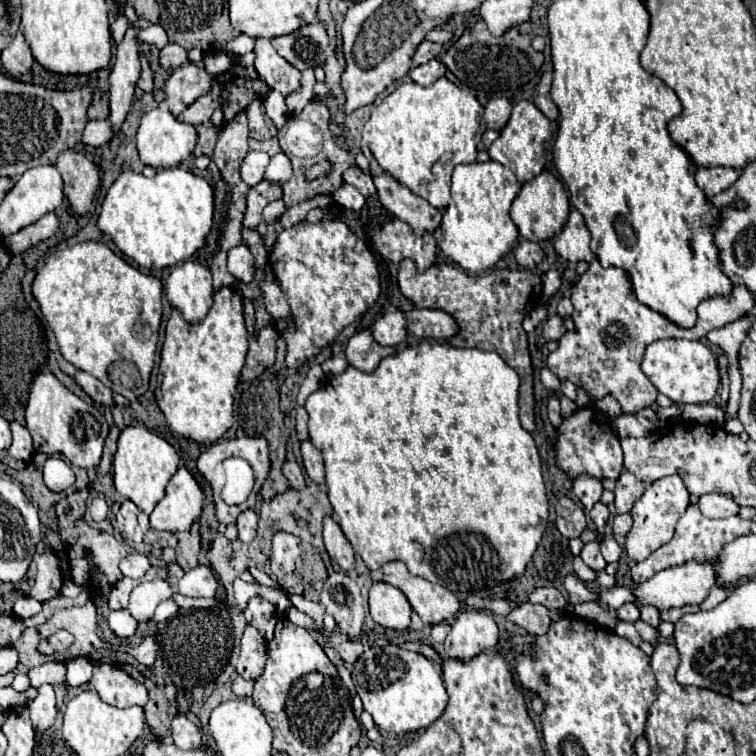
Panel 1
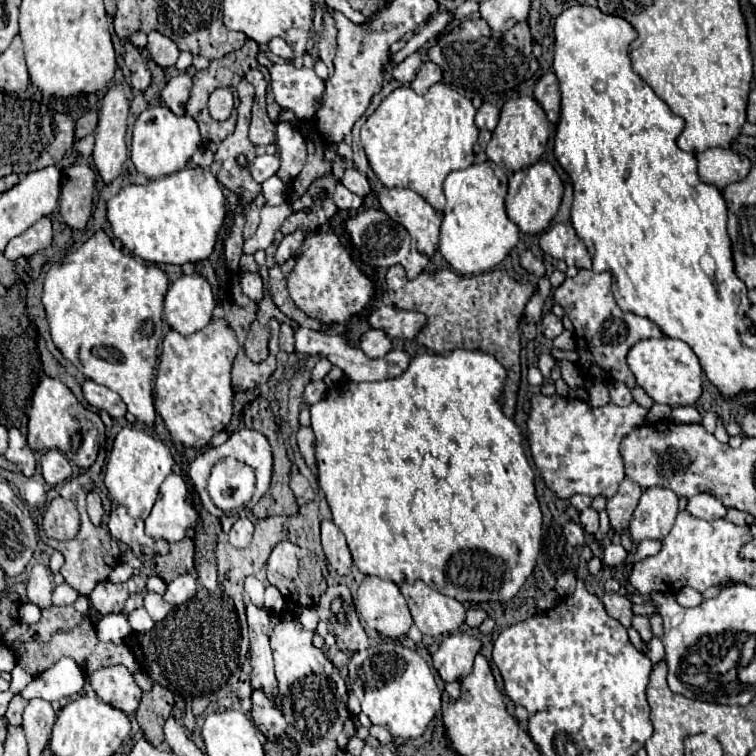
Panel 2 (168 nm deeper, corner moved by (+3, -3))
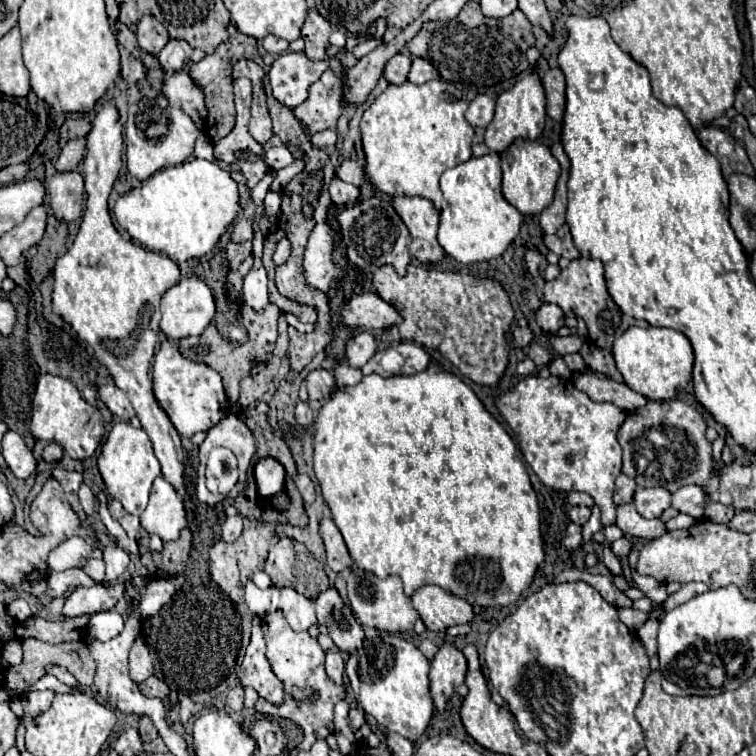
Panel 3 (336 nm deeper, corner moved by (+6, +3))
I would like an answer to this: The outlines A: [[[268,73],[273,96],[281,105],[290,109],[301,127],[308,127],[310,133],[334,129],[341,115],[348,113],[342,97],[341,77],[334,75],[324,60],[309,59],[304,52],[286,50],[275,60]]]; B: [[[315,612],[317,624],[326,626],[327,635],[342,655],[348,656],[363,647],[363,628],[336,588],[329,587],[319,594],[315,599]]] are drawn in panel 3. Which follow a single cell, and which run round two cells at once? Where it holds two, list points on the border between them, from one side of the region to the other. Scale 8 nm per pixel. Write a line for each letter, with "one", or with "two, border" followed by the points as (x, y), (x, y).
A: two, border (328, 67), (307, 88), (307, 94), (304, 99), (290, 109)
B: one

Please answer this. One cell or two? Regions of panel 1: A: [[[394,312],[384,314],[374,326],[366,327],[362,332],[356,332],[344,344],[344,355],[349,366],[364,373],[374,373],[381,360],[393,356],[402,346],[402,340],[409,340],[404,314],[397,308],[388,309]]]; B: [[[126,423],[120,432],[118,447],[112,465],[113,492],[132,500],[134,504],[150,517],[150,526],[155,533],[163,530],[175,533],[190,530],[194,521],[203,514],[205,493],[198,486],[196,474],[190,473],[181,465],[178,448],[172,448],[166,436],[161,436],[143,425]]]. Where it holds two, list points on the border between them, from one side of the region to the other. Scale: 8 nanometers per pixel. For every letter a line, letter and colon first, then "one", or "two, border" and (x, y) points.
A: two, border (369, 326), (372, 337), (378, 343), (397, 347)
B: two, border (180, 464), (169, 478), (164, 488), (164, 495), (155, 504), (149, 515)

